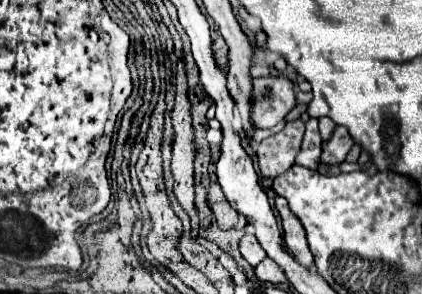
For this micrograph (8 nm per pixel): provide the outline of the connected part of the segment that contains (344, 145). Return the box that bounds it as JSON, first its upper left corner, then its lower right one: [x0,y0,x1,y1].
[322,127,354,165]

